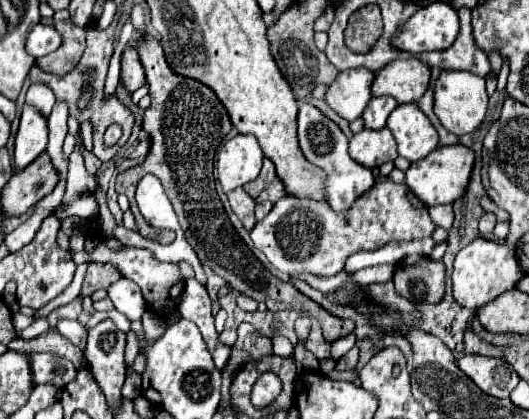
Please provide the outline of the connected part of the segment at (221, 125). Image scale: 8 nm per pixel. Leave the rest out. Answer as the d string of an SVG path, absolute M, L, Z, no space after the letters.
M150 34L140 38L138 52L146 70L146 82L150 84L150 98L152 98L152 104L144 112L142 128L150 134L152 146L146 160L140 166L134 166L116 176L116 192L128 196L130 210L134 212L134 208L138 208L134 200L138 180L146 174L154 174L166 188L166 194L174 206L174 212L186 234L186 240L198 254L200 262L210 266L218 276L222 276L230 288L258 302L264 302L270 312L288 308L288 310L302 310L314 316L320 322L326 340L336 340L352 332L354 320L344 320L330 314L320 304L316 304L300 290L296 290L290 282L282 282L280 278L272 276L260 264L260 260L250 252L250 248L244 244L244 240L230 224L226 210L214 188L212 160L218 144L232 130L232 122L224 104L214 94L214 90L194 78L178 76L168 66L162 44Z

